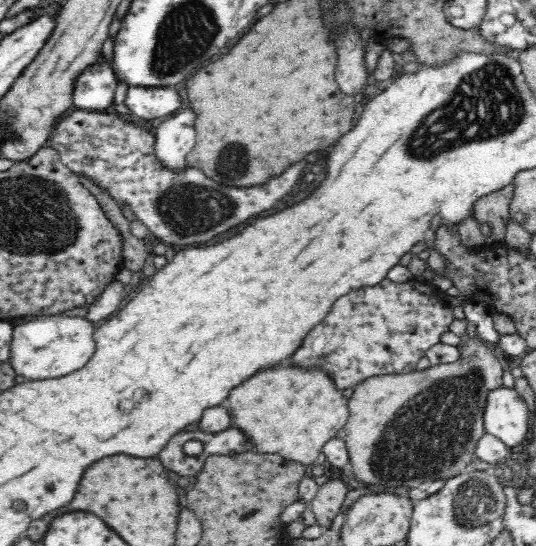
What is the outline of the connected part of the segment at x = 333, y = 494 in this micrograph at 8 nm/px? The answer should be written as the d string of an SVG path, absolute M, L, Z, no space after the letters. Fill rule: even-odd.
M332 478L319 487L317 495L310 501L318 527L323 529L331 527L333 518L341 512L344 505L345 495L348 492L346 486L343 479Z

